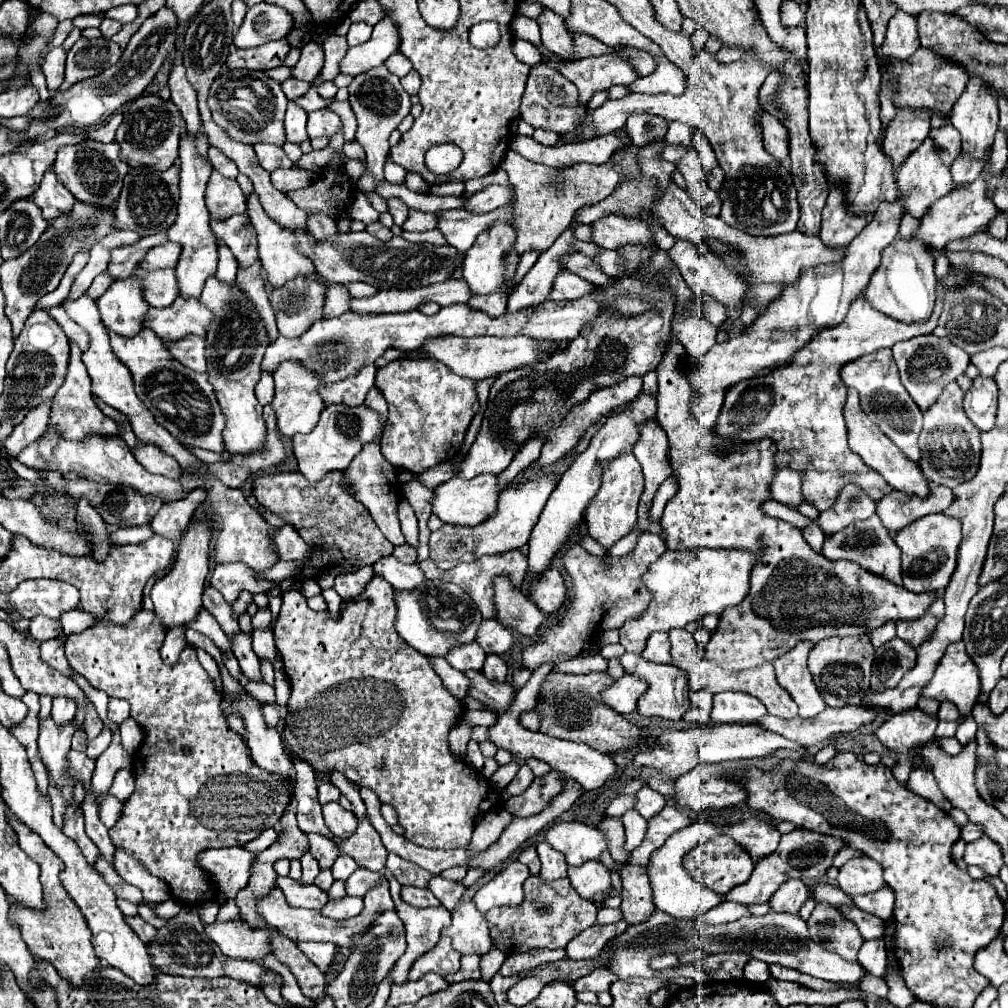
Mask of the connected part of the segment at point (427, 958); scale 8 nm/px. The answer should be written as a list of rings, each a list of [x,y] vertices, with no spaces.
[[[441,937],[439,943],[427,951],[425,955],[421,955],[411,971],[409,971],[409,981],[417,981],[419,977],[423,977],[427,971],[433,971],[433,973],[439,973],[441,977],[447,977],[451,973],[457,973],[459,969],[459,959],[461,959],[461,953],[457,953],[453,947],[451,947],[451,941],[449,937]]]

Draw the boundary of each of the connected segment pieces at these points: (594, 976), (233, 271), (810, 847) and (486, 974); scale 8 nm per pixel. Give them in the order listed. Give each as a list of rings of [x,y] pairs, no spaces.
[[[597,967],[593,969],[589,975],[577,979],[571,983],[571,987],[579,993],[579,991],[593,991],[593,993],[599,993],[599,991],[609,991],[609,985],[617,981],[617,977],[605,969],[605,967]]]
[[[217,241],[217,245],[219,245],[219,267],[217,267],[215,277],[221,283],[233,287],[235,285],[235,275],[237,275],[237,261],[235,261],[233,253],[227,249],[227,245],[223,245],[221,241]]]
[[[795,829],[793,833],[787,833],[781,837],[781,843],[777,847],[777,851],[773,851],[769,857],[761,859],[749,881],[745,881],[743,885],[733,887],[725,899],[727,901],[735,901],[735,903],[743,903],[743,905],[753,905],[753,903],[767,903],[773,893],[787,881],[787,879],[805,879],[807,883],[811,881],[819,881],[825,877],[825,871],[831,867],[833,857],[837,855],[837,851],[843,847],[843,841],[837,837],[829,837],[829,835],[819,835],[807,829]]]
[[[491,949],[489,953],[485,953],[483,957],[481,957],[481,979],[483,981],[491,981],[491,977],[499,971],[499,967],[501,967],[501,963],[505,961],[505,953],[503,951],[499,951],[499,949]]]

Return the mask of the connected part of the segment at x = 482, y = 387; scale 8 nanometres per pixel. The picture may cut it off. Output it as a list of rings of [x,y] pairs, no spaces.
[[[483,379],[483,381],[477,381],[477,395],[479,395],[479,405],[481,408],[486,407],[487,395],[489,395],[489,389],[493,385],[495,379]]]

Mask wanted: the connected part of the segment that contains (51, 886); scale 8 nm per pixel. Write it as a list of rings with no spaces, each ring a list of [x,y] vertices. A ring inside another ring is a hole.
[[[9,813],[9,821],[13,825],[13,829],[19,835],[19,847],[33,857],[33,861],[41,867],[41,885],[43,885],[43,899],[47,903],[45,911],[35,911],[35,909],[27,909],[21,905],[11,907],[11,921],[15,921],[21,929],[21,937],[27,943],[29,951],[51,963],[57,973],[67,979],[71,985],[81,987],[85,983],[85,977],[93,971],[97,971],[101,967],[101,959],[93,953],[93,945],[91,945],[91,929],[81,913],[81,909],[77,909],[77,905],[73,903],[73,899],[69,897],[69,893],[65,891],[65,887],[59,881],[59,871],[63,869],[63,861],[43,845],[41,837],[33,835],[33,831],[29,831],[19,819],[15,819]]]

